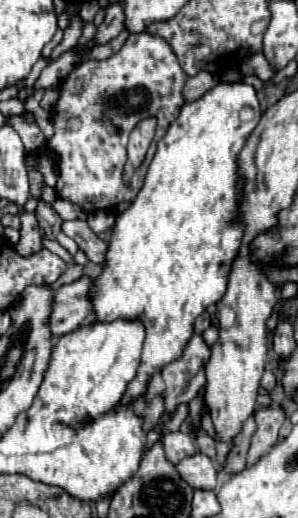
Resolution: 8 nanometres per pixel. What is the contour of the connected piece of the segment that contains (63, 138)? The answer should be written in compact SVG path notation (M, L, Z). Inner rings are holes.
M130 34L114 56L78 64L60 84L60 98L52 108L54 136L46 142L58 160L56 194L88 214L112 210L124 200L134 200L144 184L156 142L164 136L168 124L180 114L184 104L184 80L186 72L182 70L172 46L164 38L152 34ZM144 118L158 120L156 136L146 160L134 170L130 186L126 186L124 164L128 136Z

